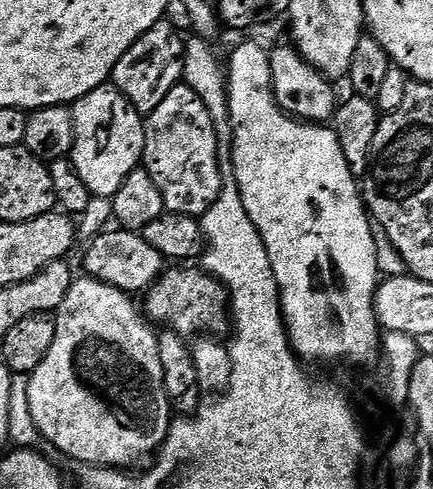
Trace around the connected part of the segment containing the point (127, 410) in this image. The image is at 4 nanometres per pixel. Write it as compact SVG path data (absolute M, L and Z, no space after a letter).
M80 277L73 282L71 289L66 293L59 311L55 312L56 328L54 329L54 345L50 345L50 353L42 357L42 365L34 369L28 376L28 396L30 397L30 413L34 413L34 425L44 434L44 442L56 446L61 456L67 457L77 463L91 463L94 467L115 467L128 469L139 459L147 455L155 456L164 444L168 435L168 428L174 422L174 412L171 403L168 402L168 394L162 381L162 361L158 361L157 332L153 324L142 314L141 308L131 303L125 292L119 291L105 283L99 283L96 279Z

